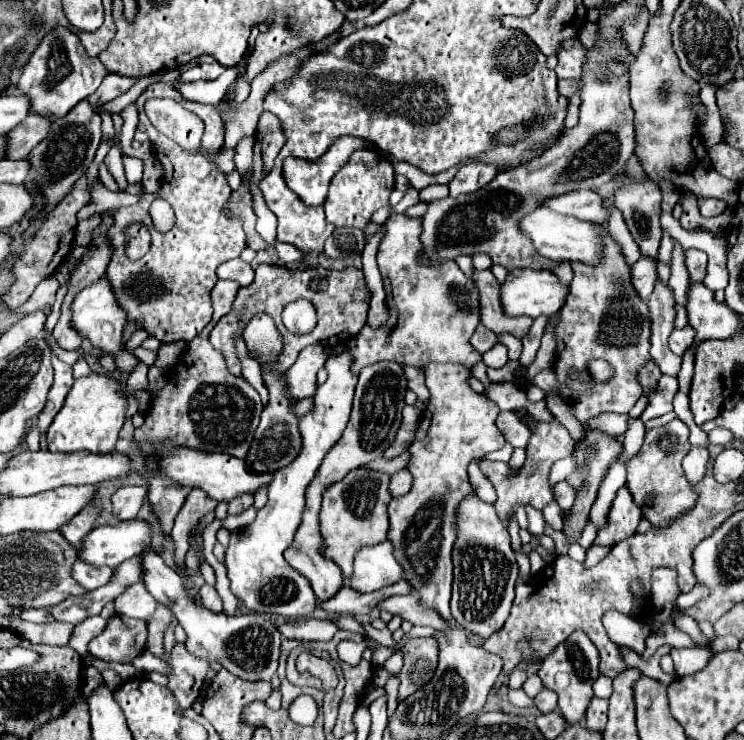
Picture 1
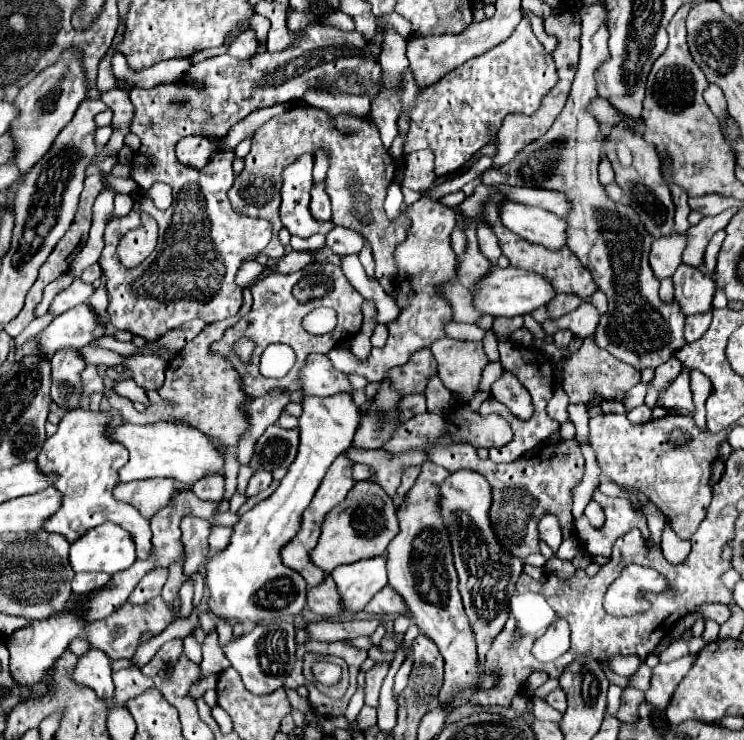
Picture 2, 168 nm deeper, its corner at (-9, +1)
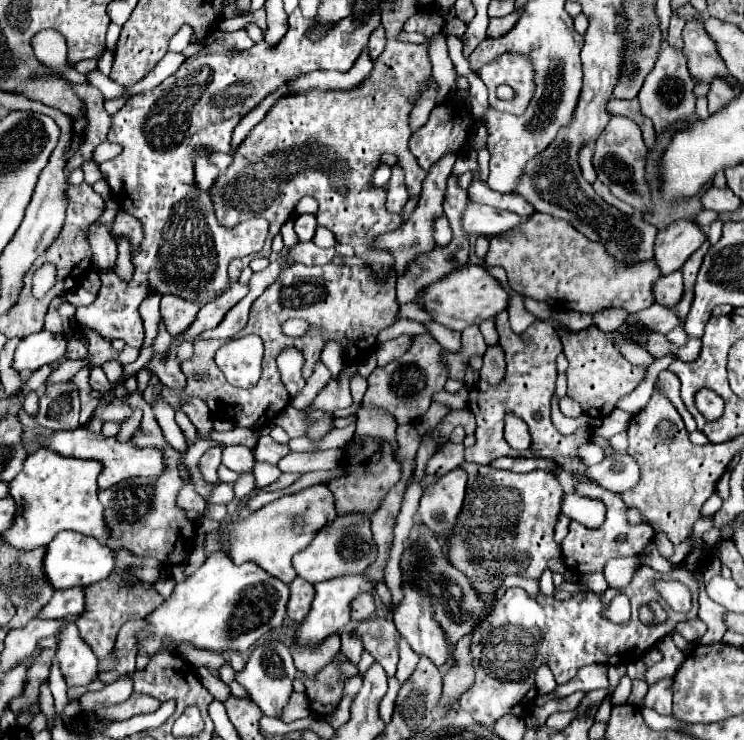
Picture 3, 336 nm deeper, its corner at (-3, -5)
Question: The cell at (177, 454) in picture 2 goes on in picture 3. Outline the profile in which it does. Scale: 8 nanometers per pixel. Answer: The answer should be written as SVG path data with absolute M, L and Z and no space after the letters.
M79 427L77 431L55 431L51 435L39 435L35 441L41 447L47 447L59 455L65 455L65 457L99 461L103 465L101 475L97 479L99 489L107 489L107 487L111 487L123 479L129 479L129 477L141 477L141 475L143 477L157 477L165 469L165 463L161 459L161 451L157 451L157 449L135 449L129 441L117 443L115 437L105 439L101 433L95 435L95 433L85 431L83 427Z

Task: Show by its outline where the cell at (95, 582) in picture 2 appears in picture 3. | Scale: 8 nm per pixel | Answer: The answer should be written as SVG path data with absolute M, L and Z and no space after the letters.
M83 587L55 591L49 603L37 613L37 619L51 621L67 615L79 615L83 611Z

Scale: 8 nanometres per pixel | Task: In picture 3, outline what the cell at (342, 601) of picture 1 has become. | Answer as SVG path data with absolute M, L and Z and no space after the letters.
M293 579L289 583L289 603L287 603L287 617L293 621L301 619L313 601L313 585L305 583L303 579Z

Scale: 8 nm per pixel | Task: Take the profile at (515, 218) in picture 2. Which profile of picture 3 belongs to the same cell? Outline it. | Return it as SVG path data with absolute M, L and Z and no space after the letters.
M467 203L461 223L463 223L463 231L467 235L491 237L491 235L511 231L513 227L517 227L521 223L521 217L515 213L509 213L509 211L489 207L489 205Z

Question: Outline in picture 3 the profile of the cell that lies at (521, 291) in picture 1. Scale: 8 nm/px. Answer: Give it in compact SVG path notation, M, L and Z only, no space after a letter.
M463 265L443 279L427 285L423 289L423 295L419 299L419 305L425 305L425 311L433 317L433 321L441 323L447 329L453 331L463 331L469 325L479 325L481 321L495 317L499 311L507 309L509 305L509 295L507 291L499 285L497 279L493 279L485 267L481 265Z

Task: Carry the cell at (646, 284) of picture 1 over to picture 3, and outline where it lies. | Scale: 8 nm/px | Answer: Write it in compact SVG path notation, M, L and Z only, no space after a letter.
M681 219L657 233L655 259L663 275L683 267L683 263L705 243L707 235L693 219Z

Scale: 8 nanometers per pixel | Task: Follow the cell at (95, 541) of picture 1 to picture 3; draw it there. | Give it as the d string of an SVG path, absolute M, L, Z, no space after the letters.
M61 531L47 547L43 557L43 573L53 589L69 589L79 585L93 585L111 575L115 567L115 553L99 543L95 537L87 537L75 531Z

